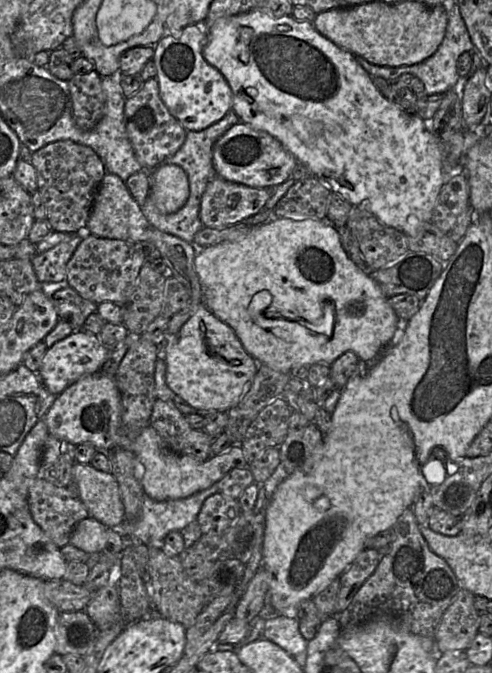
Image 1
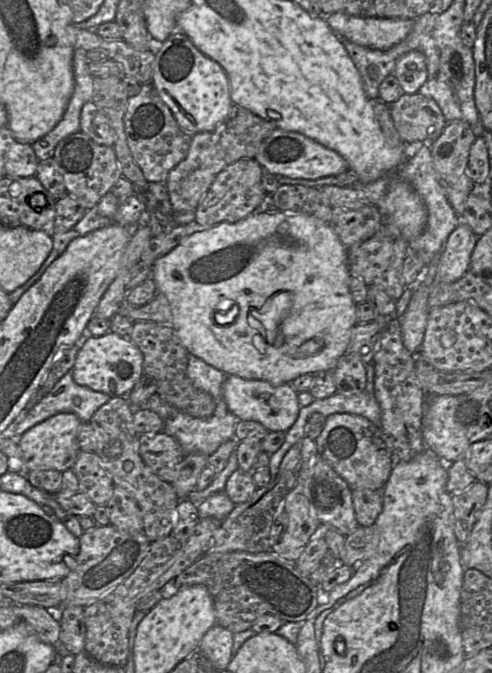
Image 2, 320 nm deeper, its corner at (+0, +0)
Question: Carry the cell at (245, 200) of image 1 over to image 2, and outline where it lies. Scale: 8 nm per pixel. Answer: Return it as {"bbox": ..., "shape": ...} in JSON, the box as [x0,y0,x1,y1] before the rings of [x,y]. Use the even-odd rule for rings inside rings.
{"bbox":[195,159,267,228],"shape":[[[241,159],[220,172],[195,211],[195,222],[210,228],[221,222],[235,223],[251,215],[267,194],[262,185],[264,169],[255,159]]]}

